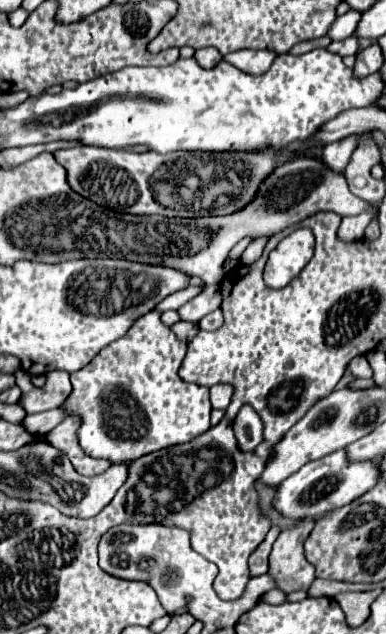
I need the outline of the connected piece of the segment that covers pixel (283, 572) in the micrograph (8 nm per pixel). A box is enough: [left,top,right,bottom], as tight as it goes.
[268,520,314,594]

